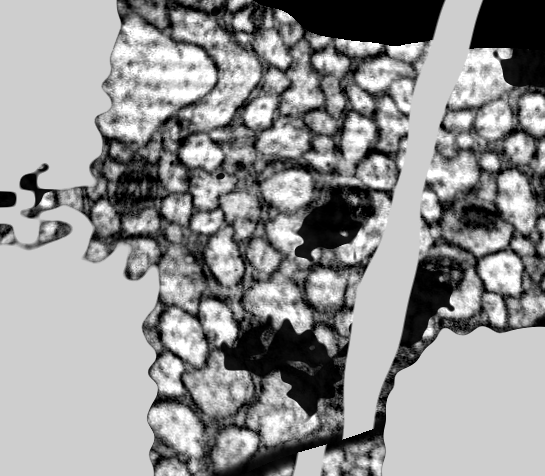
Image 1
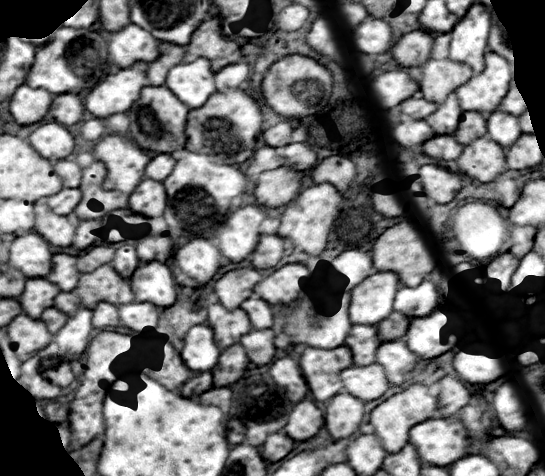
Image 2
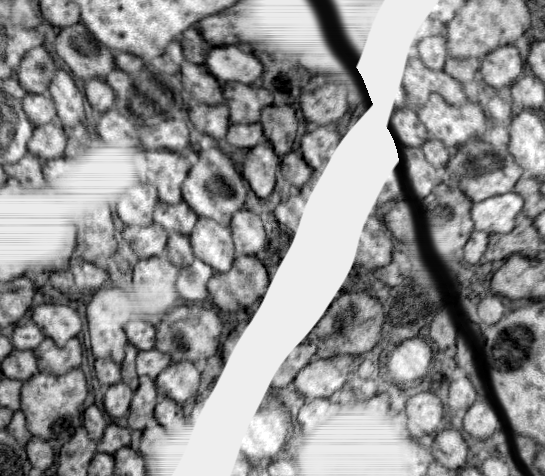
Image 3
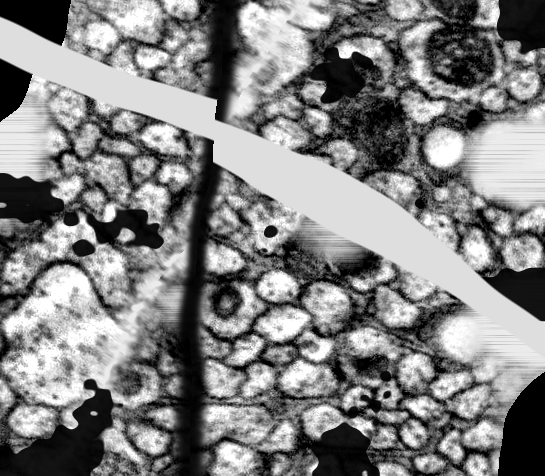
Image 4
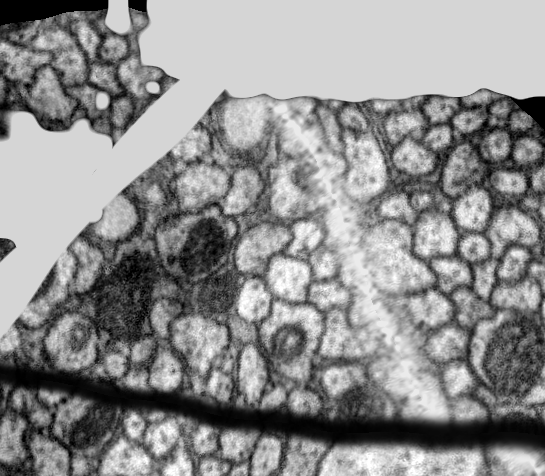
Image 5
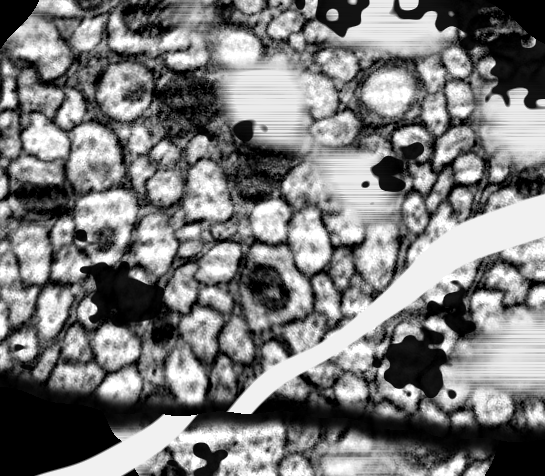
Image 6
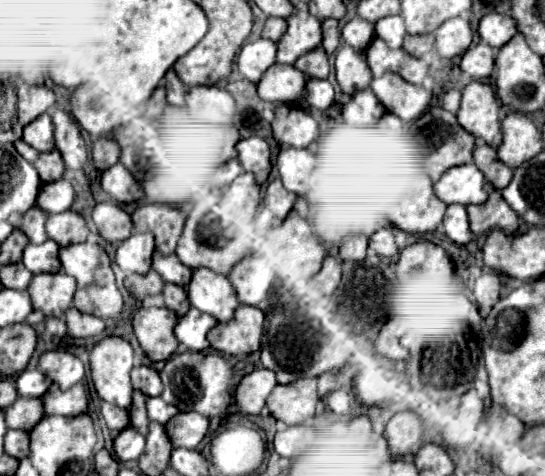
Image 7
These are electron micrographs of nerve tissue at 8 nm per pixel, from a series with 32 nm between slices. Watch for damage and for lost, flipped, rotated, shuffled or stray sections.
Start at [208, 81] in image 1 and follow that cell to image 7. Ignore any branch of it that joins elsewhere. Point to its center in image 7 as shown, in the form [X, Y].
[124, 36]

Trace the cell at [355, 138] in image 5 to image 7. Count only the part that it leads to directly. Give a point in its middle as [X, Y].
[111, 363]

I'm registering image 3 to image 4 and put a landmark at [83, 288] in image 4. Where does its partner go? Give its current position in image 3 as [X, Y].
[213, 0]

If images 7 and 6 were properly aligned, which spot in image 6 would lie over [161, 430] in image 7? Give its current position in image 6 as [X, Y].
[433, 159]

